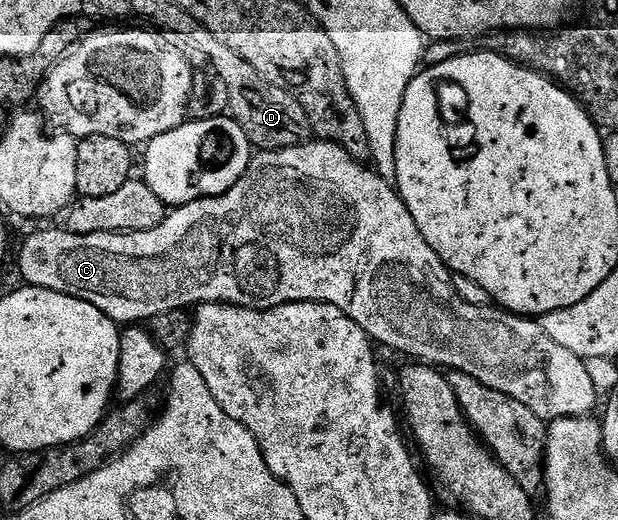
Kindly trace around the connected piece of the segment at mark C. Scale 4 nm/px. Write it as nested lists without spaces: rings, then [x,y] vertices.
[[[324,141],[301,143],[297,147],[288,147],[278,151],[263,151],[254,154],[249,168],[235,181],[227,193],[216,195],[210,199],[196,199],[185,203],[182,207],[174,207],[166,214],[165,220],[155,229],[146,231],[112,231],[111,233],[87,233],[80,235],[68,229],[62,231],[37,231],[25,239],[21,247],[21,256],[17,259],[17,267],[26,284],[39,289],[51,289],[55,293],[63,293],[75,297],[79,301],[87,301],[95,305],[118,325],[137,325],[159,317],[159,313],[173,313],[196,309],[202,303],[230,303],[236,307],[246,307],[256,311],[275,309],[288,303],[326,303],[335,305],[335,309],[343,309],[359,329],[368,333],[374,344],[390,347],[393,351],[402,351],[413,361],[430,364],[438,369],[448,369],[467,373],[467,377],[475,377],[487,389],[495,389],[499,393],[507,393],[507,397],[515,397],[522,405],[527,405],[531,413],[541,419],[552,421],[567,417],[589,417],[594,414],[593,406],[599,402],[595,385],[591,385],[591,377],[587,374],[585,360],[580,359],[571,349],[563,349],[556,341],[551,341],[547,333],[543,333],[540,322],[523,315],[514,315],[496,305],[471,305],[459,293],[453,284],[454,274],[445,266],[444,261],[423,241],[423,233],[419,233],[419,225],[415,225],[415,217],[407,209],[407,205],[398,195],[396,186],[390,180],[378,175],[376,170],[365,168],[364,162],[355,160],[339,145]]]

